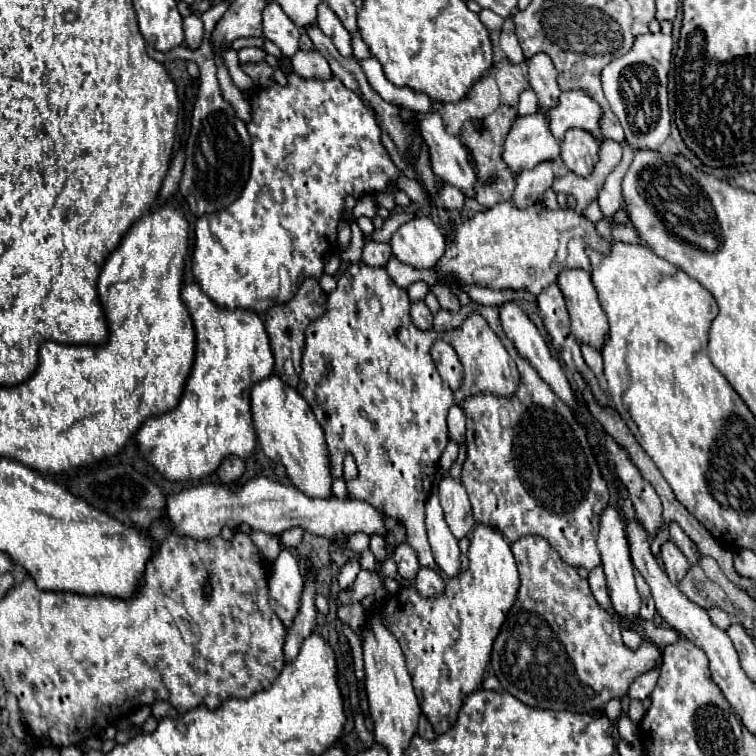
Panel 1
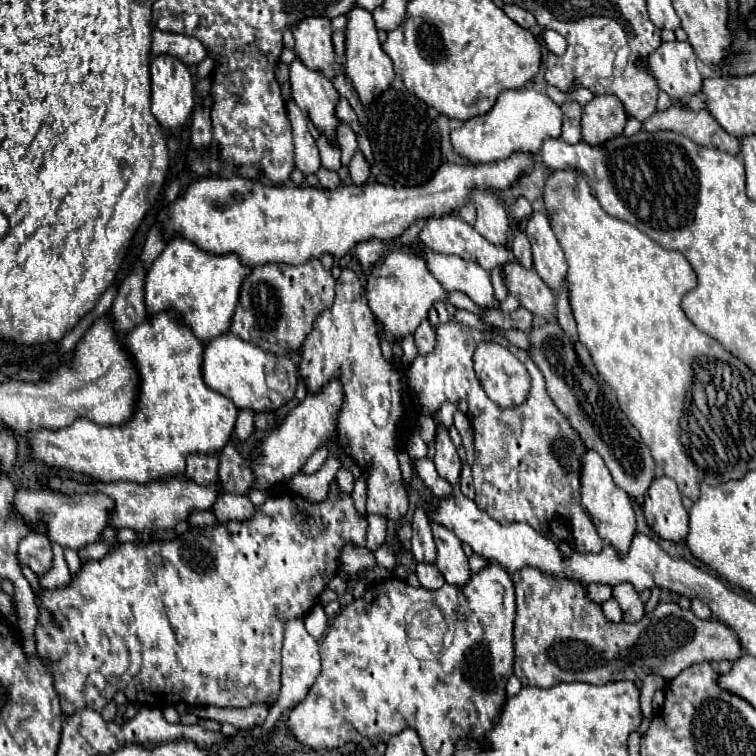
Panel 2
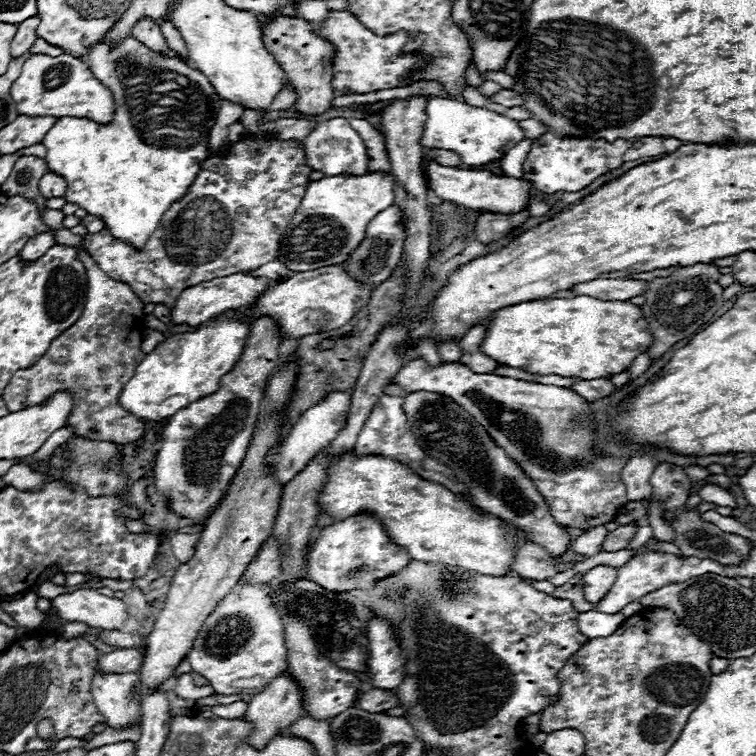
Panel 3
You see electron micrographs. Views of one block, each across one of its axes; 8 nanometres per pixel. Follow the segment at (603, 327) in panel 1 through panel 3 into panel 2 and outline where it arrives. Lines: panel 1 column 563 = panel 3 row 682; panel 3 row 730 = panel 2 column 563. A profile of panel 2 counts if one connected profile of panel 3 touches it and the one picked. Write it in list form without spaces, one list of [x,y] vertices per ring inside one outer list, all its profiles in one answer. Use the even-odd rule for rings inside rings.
[[[532,212],[526,224],[526,236],[532,244],[534,254],[534,270],[538,276],[552,288],[560,288],[566,278],[566,258],[564,252],[552,232],[550,220],[544,212]]]

